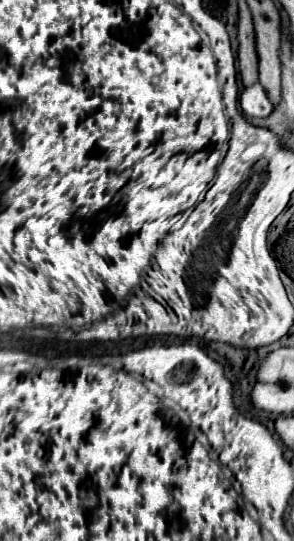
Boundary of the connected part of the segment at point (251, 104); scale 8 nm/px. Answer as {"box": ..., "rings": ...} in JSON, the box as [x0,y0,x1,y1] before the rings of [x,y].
{"box":[240,84,270,118],"rings":[[[260,84],[250,86],[242,92],[240,96],[240,106],[242,112],[246,116],[254,116],[254,118],[266,118],[270,114],[270,100],[264,92],[264,88]]]}

